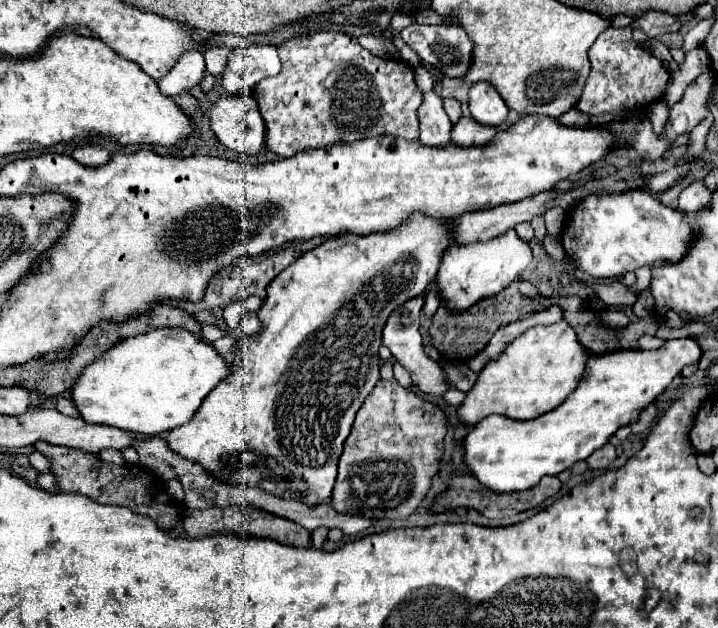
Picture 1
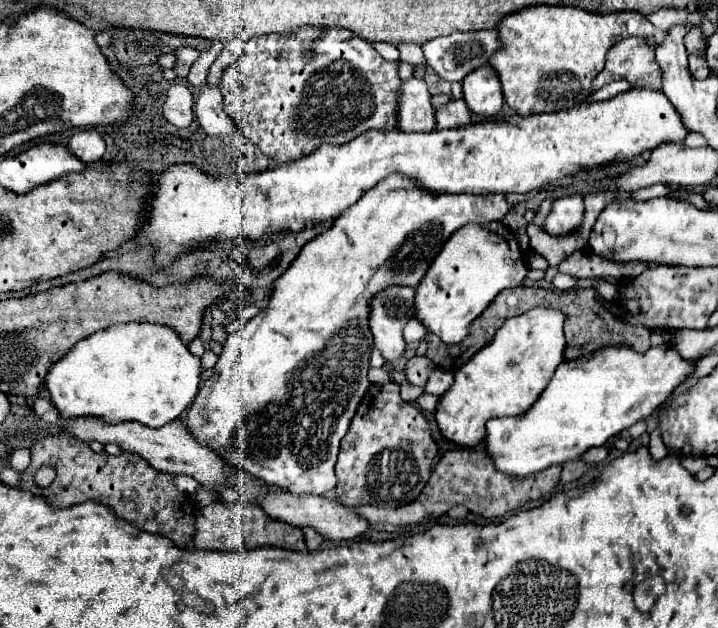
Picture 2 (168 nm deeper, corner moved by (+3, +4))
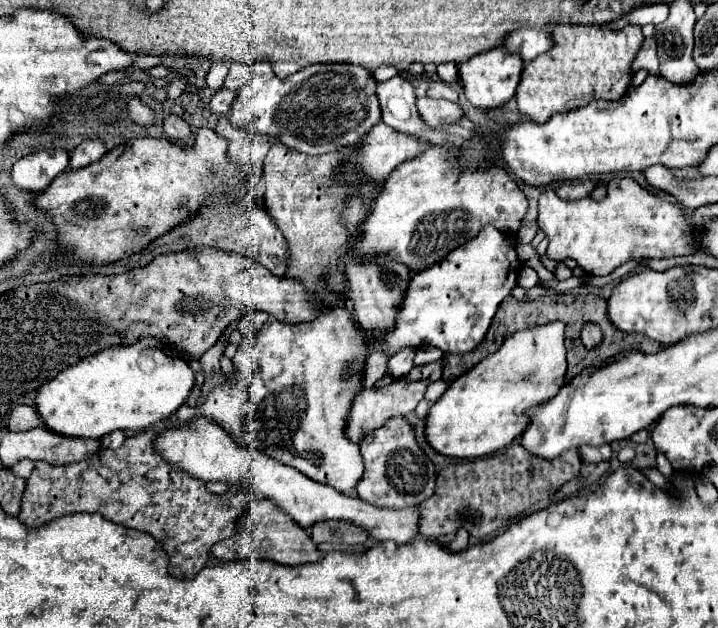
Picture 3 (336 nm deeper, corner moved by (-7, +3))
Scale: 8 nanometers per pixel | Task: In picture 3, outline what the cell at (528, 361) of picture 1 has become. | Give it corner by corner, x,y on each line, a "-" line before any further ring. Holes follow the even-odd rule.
552,321
508,335
502,347
456,377
426,417
426,439
442,455
482,457
512,443
524,431
524,411
556,395
566,375
564,323

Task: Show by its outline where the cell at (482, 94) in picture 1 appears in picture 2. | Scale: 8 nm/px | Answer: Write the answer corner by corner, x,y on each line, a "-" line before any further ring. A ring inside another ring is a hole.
490,64
472,70
462,80
462,90
468,108
478,116
494,116
504,104
500,78

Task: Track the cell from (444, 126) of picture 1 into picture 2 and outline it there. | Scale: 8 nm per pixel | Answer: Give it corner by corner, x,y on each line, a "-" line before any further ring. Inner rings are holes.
410,78
402,82
402,90
398,90
400,98
398,98
398,130
406,130
406,132
430,132
436,128
436,120
434,120
434,108
430,104
430,92
424,80
418,78

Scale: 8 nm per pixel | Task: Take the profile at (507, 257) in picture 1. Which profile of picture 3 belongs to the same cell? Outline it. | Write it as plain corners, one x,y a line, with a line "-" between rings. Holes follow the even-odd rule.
484,227
474,239
448,253
436,267
414,273
396,327
384,337
370,335
376,345
374,349
384,351
388,357
406,345
434,345
444,353
474,351
482,343
498,305
512,295
512,289
518,285
522,267
524,263
516,255
516,237
494,227

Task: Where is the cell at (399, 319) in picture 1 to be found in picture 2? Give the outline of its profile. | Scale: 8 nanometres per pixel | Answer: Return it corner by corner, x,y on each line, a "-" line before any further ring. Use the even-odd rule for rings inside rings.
388,286
370,302
370,332
374,348
386,362
404,362
402,328
414,316
414,288

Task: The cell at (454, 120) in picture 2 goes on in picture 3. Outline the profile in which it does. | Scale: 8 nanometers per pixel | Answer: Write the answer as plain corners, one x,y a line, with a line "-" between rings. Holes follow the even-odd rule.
420,97
418,99
418,107
420,107
420,115
426,123
432,123
432,127
436,125
444,125
444,123
456,123
464,117
464,111
446,99
434,101
430,97

